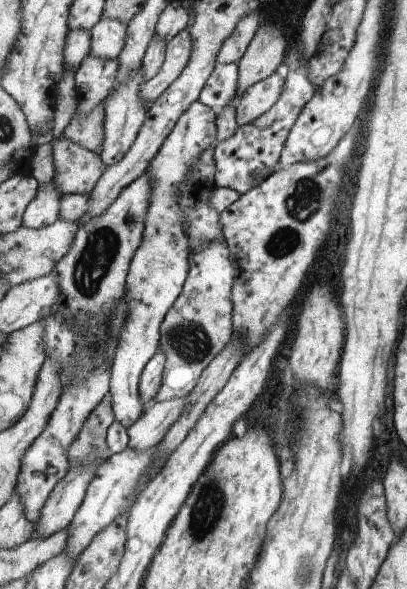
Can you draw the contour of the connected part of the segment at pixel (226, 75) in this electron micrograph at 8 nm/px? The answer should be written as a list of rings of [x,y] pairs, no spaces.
[[[217,63],[199,98],[217,111],[234,104],[239,81],[239,63]]]

